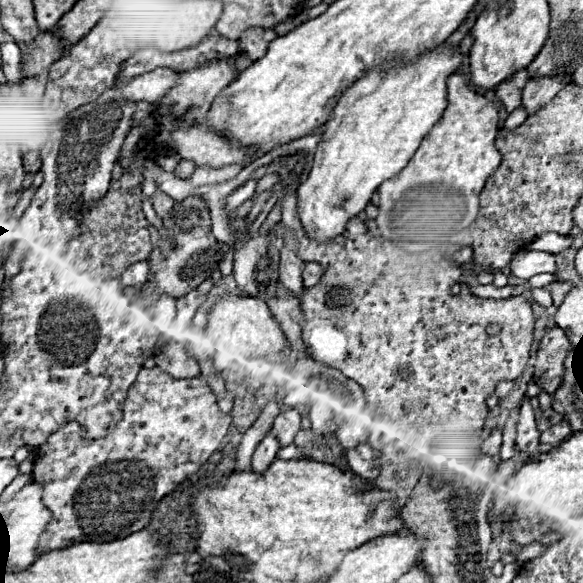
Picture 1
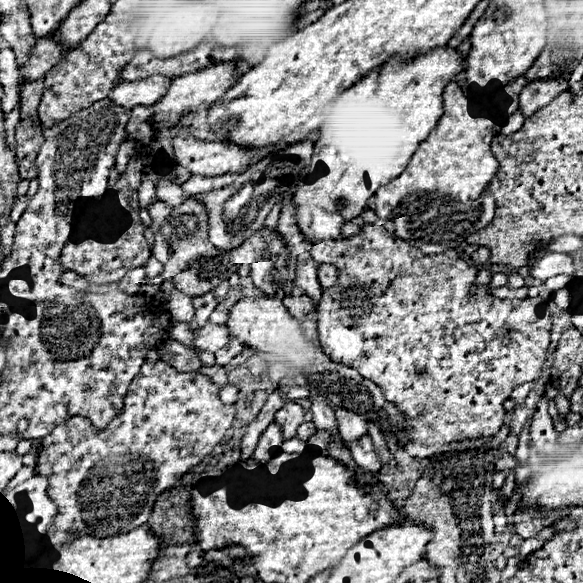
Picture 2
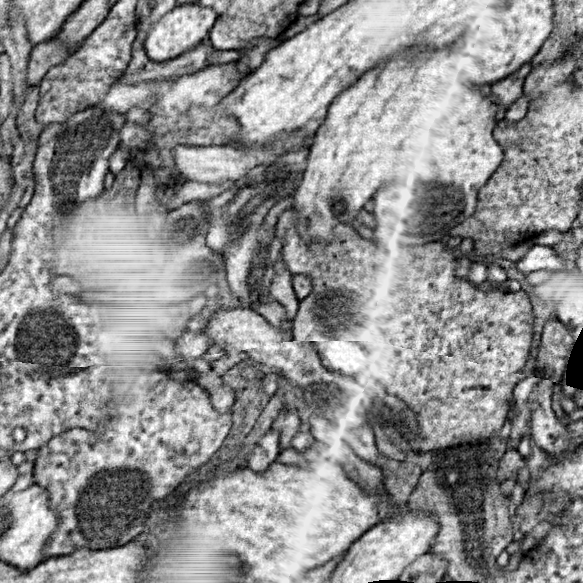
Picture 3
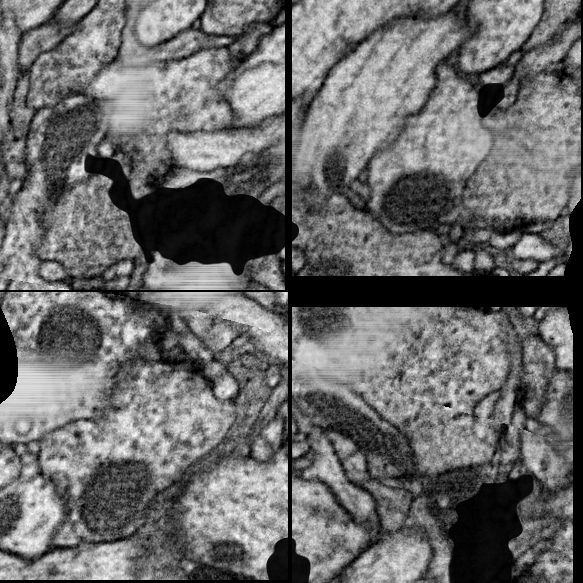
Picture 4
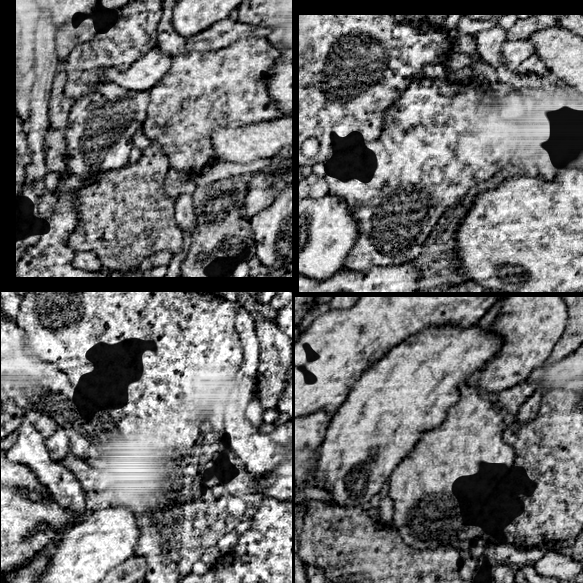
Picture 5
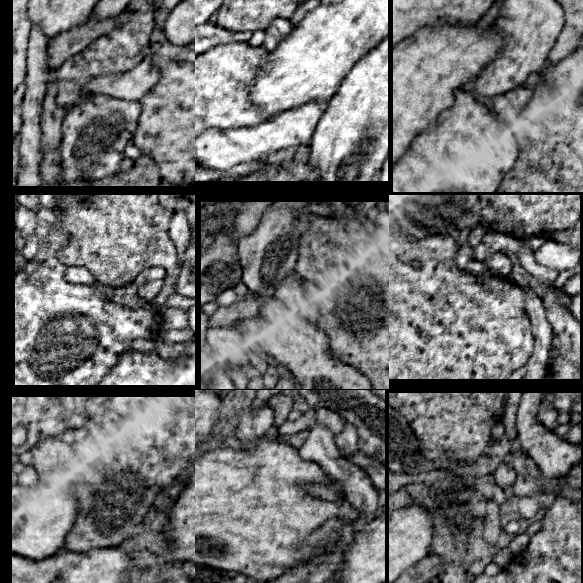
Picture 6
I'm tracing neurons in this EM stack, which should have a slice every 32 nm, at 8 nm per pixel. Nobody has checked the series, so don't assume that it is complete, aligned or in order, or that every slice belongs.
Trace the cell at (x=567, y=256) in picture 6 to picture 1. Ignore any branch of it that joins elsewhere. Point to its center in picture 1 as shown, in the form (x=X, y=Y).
(x=526, y=263)

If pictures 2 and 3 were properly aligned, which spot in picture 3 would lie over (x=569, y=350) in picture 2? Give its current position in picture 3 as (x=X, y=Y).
(x=552, y=344)

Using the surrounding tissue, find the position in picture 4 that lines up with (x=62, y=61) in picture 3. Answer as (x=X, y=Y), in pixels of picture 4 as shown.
(x=52, y=47)

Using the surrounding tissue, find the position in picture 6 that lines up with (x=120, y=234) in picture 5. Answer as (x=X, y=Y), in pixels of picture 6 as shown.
(x=115, y=249)

